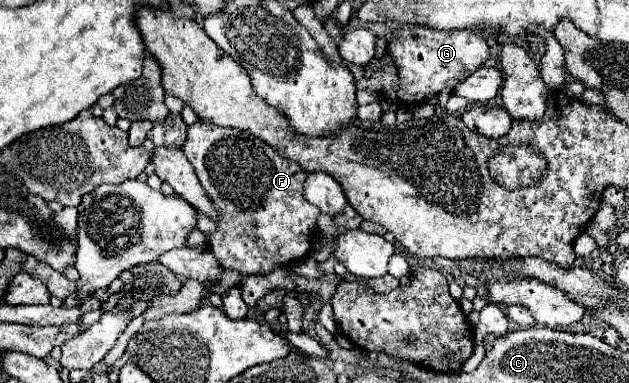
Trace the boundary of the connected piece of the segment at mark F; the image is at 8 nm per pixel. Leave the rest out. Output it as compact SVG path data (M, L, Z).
M203 119L187 129L187 139L181 149L195 167L195 173L217 211L217 229L207 233L207 247L219 259L223 269L235 269L241 275L267 275L279 265L291 265L309 255L321 211L303 195L303 183L309 175L305 169L279 155L273 147L251 133L219 127Z

